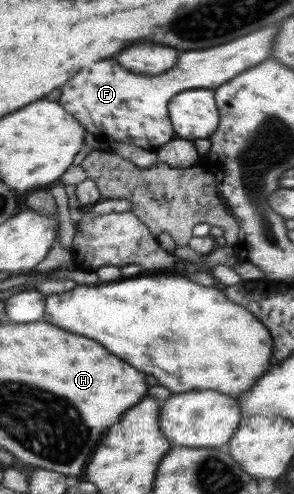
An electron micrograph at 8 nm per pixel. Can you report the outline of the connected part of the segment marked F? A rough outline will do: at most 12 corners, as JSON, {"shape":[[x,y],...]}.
{"shape":[[277,27],[179,67],[79,71],[59,103],[97,139],[155,151],[178,137],[169,101],[218,88],[274,53]]}

